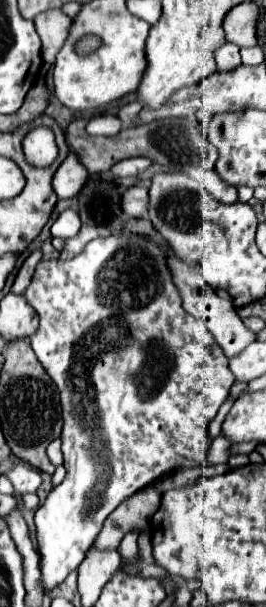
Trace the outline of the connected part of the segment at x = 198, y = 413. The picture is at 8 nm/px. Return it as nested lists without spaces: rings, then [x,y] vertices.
[[[117,233],[117,235],[105,237],[105,239],[99,237],[99,239],[89,241],[85,245],[85,249],[79,255],[75,255],[73,259],[41,261],[35,269],[31,285],[25,291],[25,299],[39,313],[39,329],[29,337],[29,343],[31,343],[37,359],[41,361],[45,371],[49,373],[49,377],[61,389],[61,409],[63,409],[63,421],[65,421],[61,441],[63,441],[63,455],[65,455],[63,465],[67,469],[67,475],[65,475],[63,483],[57,485],[47,495],[45,503],[35,511],[37,541],[39,541],[39,555],[41,555],[41,585],[47,591],[47,589],[53,589],[55,585],[59,585],[61,581],[65,581],[65,577],[79,567],[79,563],[85,559],[85,553],[93,547],[107,515],[115,507],[119,507],[125,499],[129,499],[139,489],[155,483],[159,477],[163,477],[169,471],[175,471],[179,467],[205,465],[205,457],[207,457],[207,451],[211,445],[211,439],[207,435],[207,427],[209,427],[211,419],[217,415],[219,407],[229,397],[229,387],[235,383],[235,379],[229,373],[227,365],[221,365],[221,363],[213,365],[213,361],[217,359],[215,341],[211,341],[211,339],[181,339],[181,329],[177,329],[177,325],[181,325],[181,315],[185,315],[185,311],[181,307],[181,295],[179,295],[179,289],[173,281],[173,271],[167,265],[165,247],[155,243],[147,235]]]

